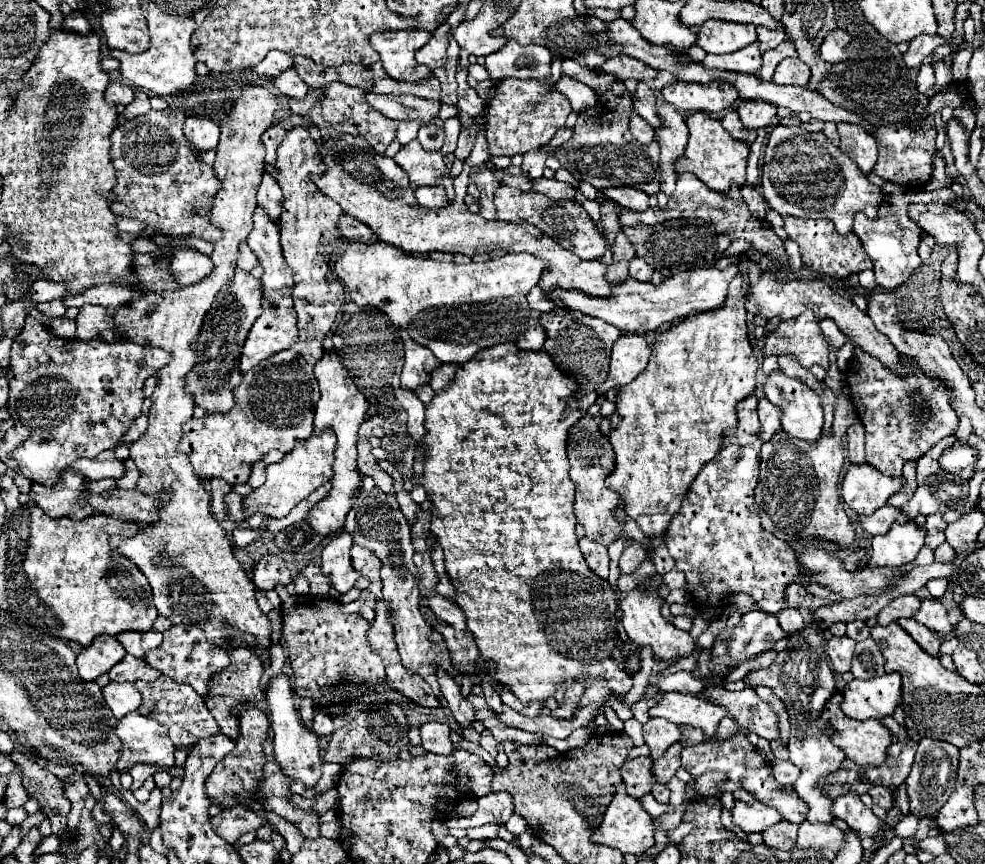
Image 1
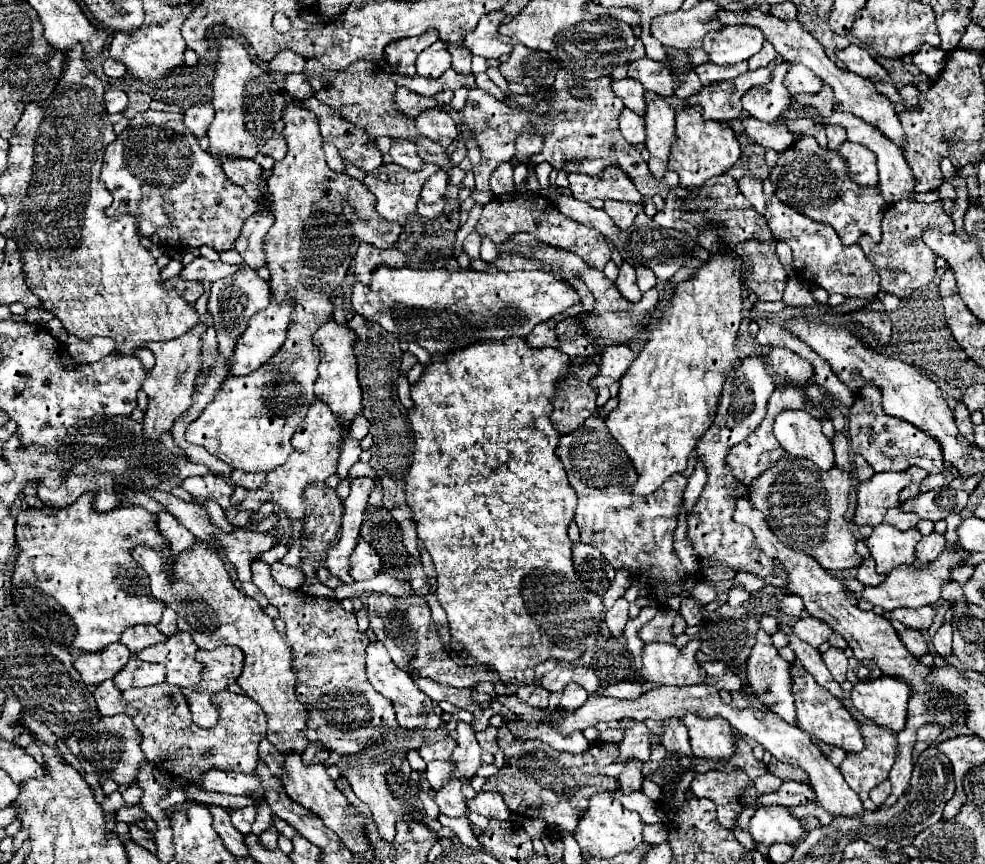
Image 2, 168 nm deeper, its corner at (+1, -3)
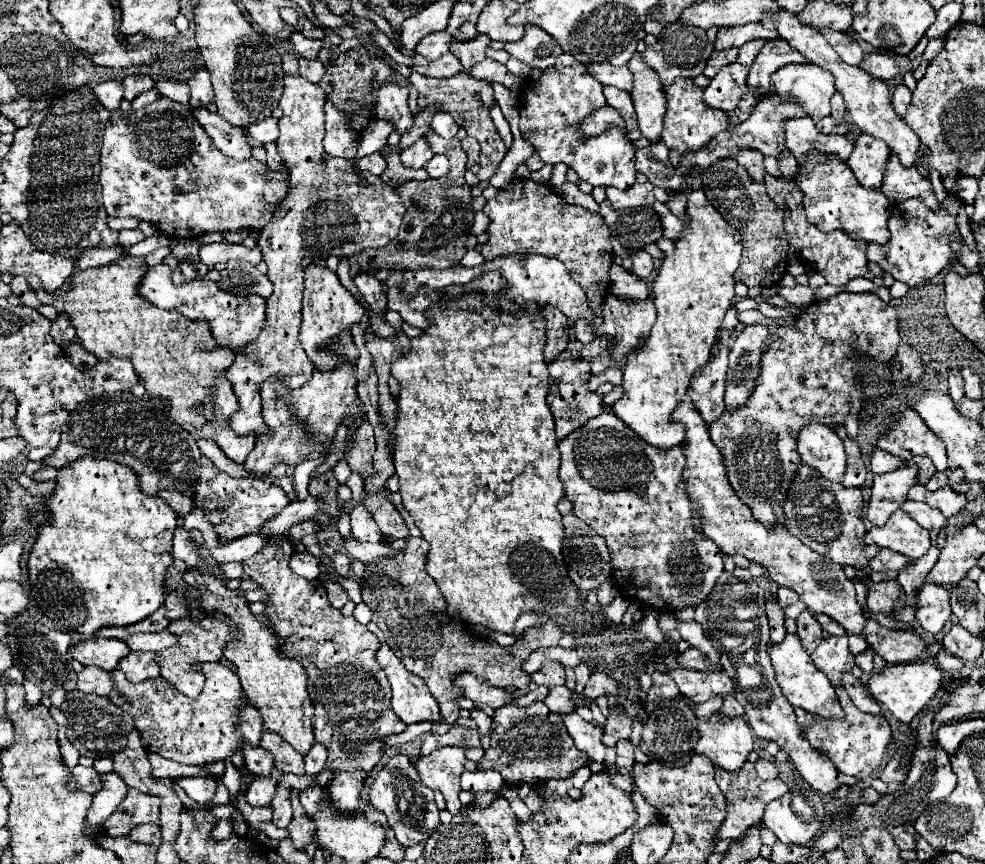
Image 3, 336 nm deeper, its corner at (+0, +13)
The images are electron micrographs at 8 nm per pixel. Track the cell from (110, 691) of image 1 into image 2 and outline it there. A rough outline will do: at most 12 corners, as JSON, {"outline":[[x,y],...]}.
{"outline":[[112,680],[94,690],[102,716],[126,712],[126,700]]}

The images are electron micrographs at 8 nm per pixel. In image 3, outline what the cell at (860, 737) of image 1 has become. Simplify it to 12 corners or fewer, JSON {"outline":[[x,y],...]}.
{"outline":[[795,634],[769,644],[785,698],[821,718],[841,718],[829,678]]}

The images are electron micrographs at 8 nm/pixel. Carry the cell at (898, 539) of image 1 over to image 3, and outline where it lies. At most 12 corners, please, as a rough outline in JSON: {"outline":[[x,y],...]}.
{"outline":[[907,512],[867,532],[865,544],[919,560],[931,536]]}

